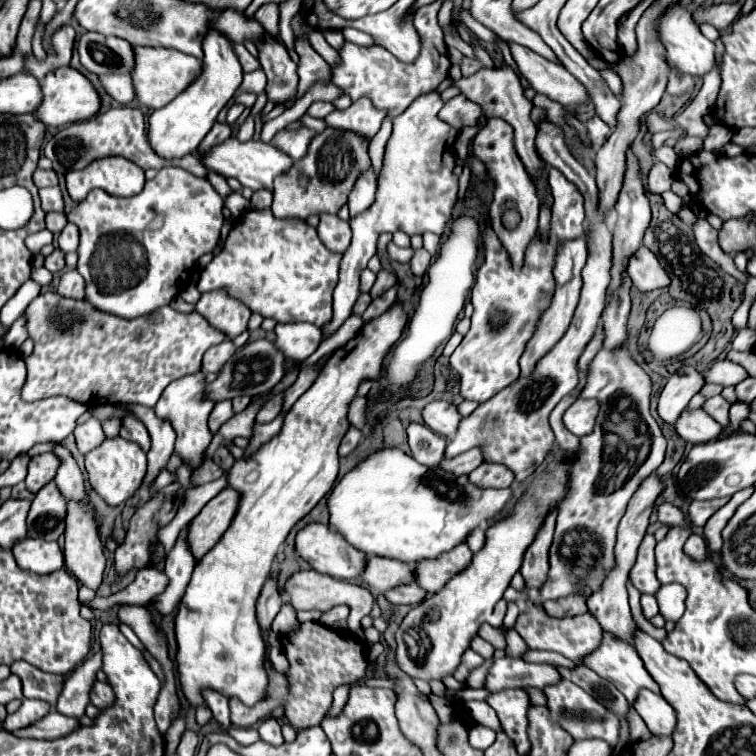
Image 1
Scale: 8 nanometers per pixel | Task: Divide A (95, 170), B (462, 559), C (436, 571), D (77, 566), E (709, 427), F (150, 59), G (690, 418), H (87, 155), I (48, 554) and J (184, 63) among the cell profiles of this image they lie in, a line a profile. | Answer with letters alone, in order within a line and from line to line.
A
B C
D
E G
F J
H
I

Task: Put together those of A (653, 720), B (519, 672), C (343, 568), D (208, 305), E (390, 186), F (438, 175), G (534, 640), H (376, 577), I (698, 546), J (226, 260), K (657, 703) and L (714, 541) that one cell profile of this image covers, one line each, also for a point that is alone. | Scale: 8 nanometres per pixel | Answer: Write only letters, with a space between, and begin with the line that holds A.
A K
B
C
D
E F
G
H
I
J
L

